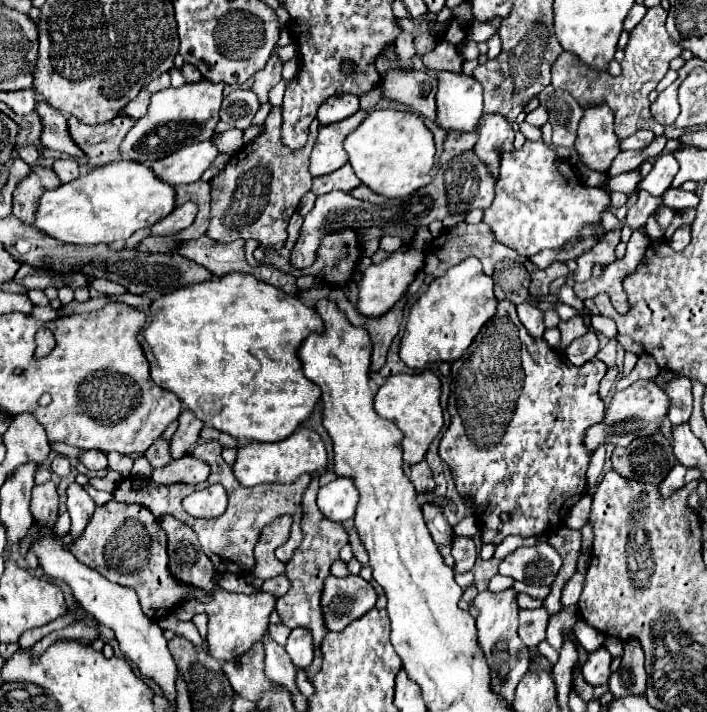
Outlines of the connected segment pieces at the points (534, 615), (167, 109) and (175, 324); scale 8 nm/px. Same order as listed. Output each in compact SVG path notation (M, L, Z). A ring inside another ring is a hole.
M545 608L521 610L519 612L519 638L525 646L533 648L545 640L545 630L549 624L549 614Z
M201 78L199 82L185 82L179 88L165 88L159 90L151 96L151 104L149 104L149 112L129 130L129 134L125 136L123 144L121 144L121 154L127 160L135 160L135 162L153 162L159 160L187 144L195 144L195 142L203 142L209 140L215 134L215 126L219 122L219 108L221 108L221 100L223 100L223 88L225 84L213 84L207 78ZM191 126L197 126L199 130L189 130ZM157 130L157 150L149 150L145 144L145 138Z
M233 272L163 294L151 302L149 310L151 318L137 339L145 356L151 351L155 358L155 364L150 364L153 382L175 392L179 400L209 426L239 440L279 442L291 436L319 402L321 388L303 376L297 348L313 330L321 332L323 322L319 320L319 314L305 306L297 296L287 296L283 290L257 280L255 276Z

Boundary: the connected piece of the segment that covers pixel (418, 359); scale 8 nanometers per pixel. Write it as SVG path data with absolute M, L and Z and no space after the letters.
M467 258L449 268L445 276L435 278L415 300L409 310L399 356L413 370L421 370L429 362L455 362L495 312L497 300L493 296L493 278L483 274L477 258Z

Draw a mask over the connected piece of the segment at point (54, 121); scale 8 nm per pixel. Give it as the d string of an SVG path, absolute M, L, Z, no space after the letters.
M41 98L37 100L37 112L41 116L41 122L43 122L43 132L41 132L41 142L47 146L47 148L53 148L55 146L61 146L63 152L75 156L75 158L81 158L83 152L77 148L77 144L71 140L69 132L67 132L67 120L63 118L63 114L59 110L51 110L47 106L47 102L43 102Z

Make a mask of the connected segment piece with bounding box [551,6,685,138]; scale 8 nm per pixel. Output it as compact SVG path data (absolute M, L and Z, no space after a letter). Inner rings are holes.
M661 6L649 8L647 14L645 14L645 18L631 30L631 34L629 34L629 44L625 46L625 58L621 60L621 74L619 74L619 76L611 76L609 72L599 72L599 70L587 68L585 64L577 62L577 56L575 56L573 52L563 52L563 54L557 58L557 62L553 64L553 70L551 70L553 80L551 80L551 84L553 84L555 88L567 90L571 96L575 96L575 100L577 100L583 108L593 106L593 104L599 104L599 102L611 106L611 110L615 112L615 134L617 134L619 138L627 138L627 136L635 134L637 130L641 130L641 128L637 128L637 126L643 126L643 128L655 132L657 136L661 136L665 128L663 128L659 122L653 122L653 116L651 116L651 112L649 112L649 92L653 92L655 86L661 82L661 78L663 79L663 76L667 74L667 70L670 69L671 60L679 57L682 51L685 50L667 34L667 30L665 30L665 18L667 18L667 12L665 12Z

